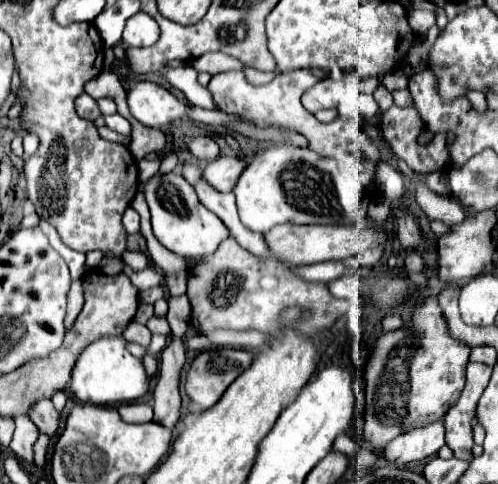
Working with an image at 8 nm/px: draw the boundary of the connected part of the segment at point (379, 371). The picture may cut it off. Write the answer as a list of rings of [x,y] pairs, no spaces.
[[[430,297],[426,305],[414,309],[408,327],[390,331],[374,341],[372,359],[364,369],[366,409],[358,429],[362,437],[374,449],[384,449],[404,431],[442,419],[460,399],[468,355],[470,349],[444,331],[438,299]]]

